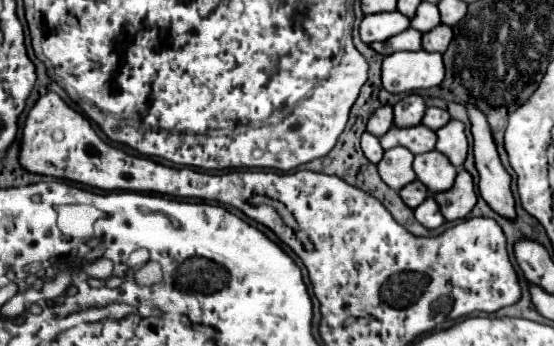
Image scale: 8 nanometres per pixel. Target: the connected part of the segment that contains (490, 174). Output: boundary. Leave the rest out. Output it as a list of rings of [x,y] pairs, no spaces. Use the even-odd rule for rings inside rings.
[[[466,104],[466,110],[468,110],[468,116],[470,116],[470,122],[472,122],[472,136],[474,136],[474,160],[476,160],[476,170],[480,174],[480,182],[478,182],[478,190],[482,194],[482,198],[488,202],[488,206],[506,216],[506,218],[514,218],[516,212],[514,212],[514,196],[512,196],[512,190],[510,190],[510,184],[512,184],[512,176],[506,172],[506,168],[502,166],[500,162],[500,154],[498,154],[498,148],[496,148],[496,142],[494,142],[494,136],[492,136],[492,130],[490,130],[490,124],[486,120],[486,114],[476,106],[476,104]]]

